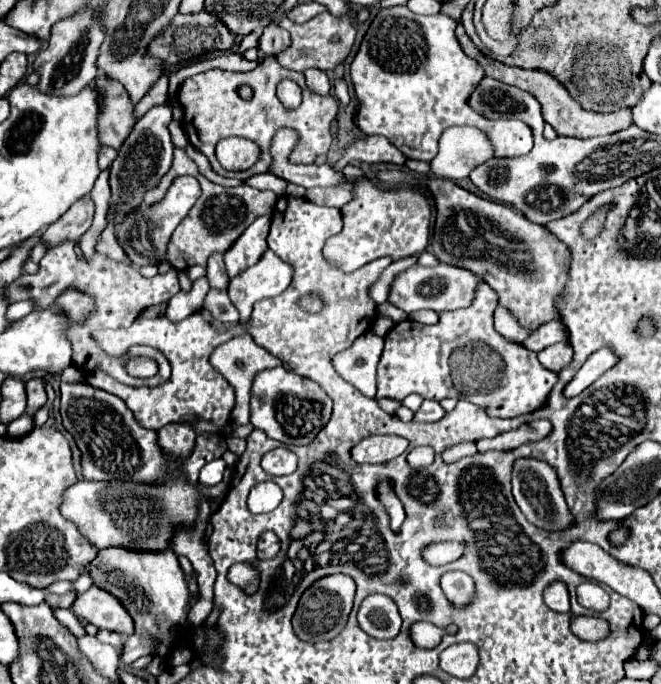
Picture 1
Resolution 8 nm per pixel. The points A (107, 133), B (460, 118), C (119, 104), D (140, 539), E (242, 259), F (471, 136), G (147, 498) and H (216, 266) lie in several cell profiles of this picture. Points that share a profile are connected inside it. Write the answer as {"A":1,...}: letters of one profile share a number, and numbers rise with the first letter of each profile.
{"A":1,"B":2,"C":1,"D":3,"E":4,"F":5,"G":3,"H":6}

